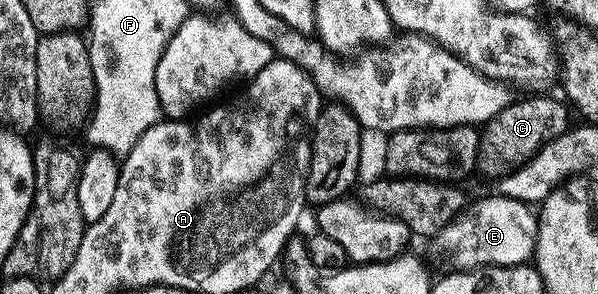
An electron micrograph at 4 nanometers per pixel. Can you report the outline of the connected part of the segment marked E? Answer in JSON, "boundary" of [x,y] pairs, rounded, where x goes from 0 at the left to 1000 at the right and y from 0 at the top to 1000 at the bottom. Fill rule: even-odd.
{"boundary":[[[826,660],[794,687],[786,684],[716,820],[716,895],[734,932],[784,922],[821,898],[871,898],[893,867],[896,823],[898,735],[890,704],[876,684]]]}

